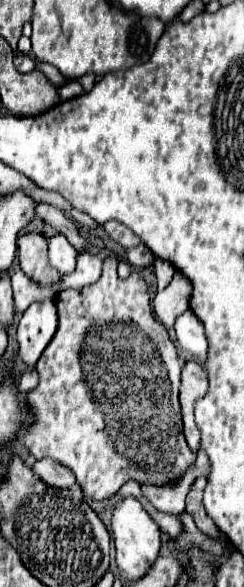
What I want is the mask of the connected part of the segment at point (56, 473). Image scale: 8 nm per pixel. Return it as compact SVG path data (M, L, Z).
M38 459L32 465L32 471L50 487L72 487L74 475L68 473L68 469L64 465L58 465L58 461L50 461L50 459Z

